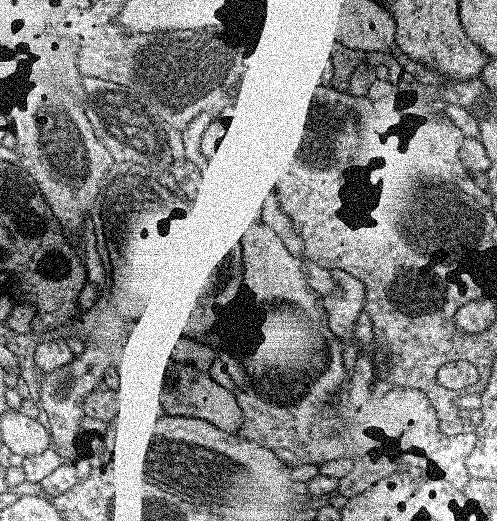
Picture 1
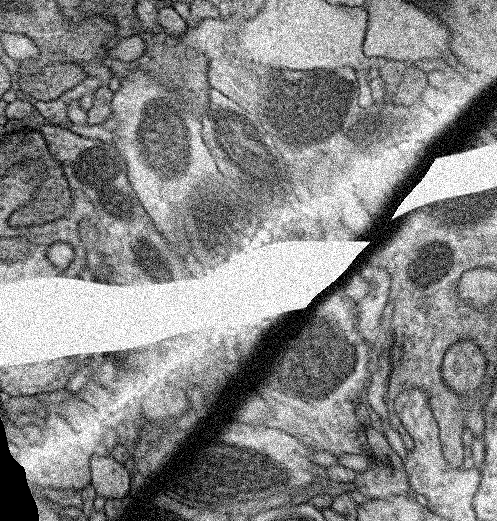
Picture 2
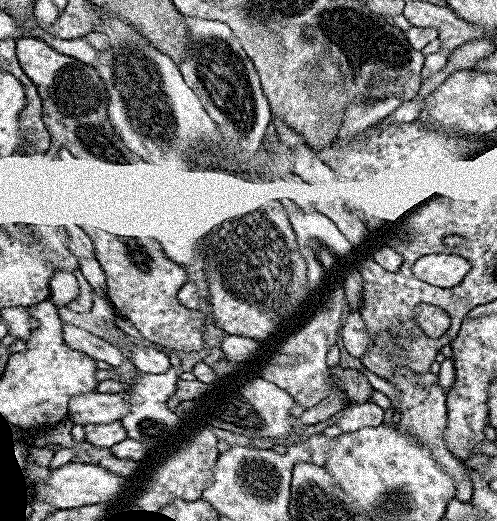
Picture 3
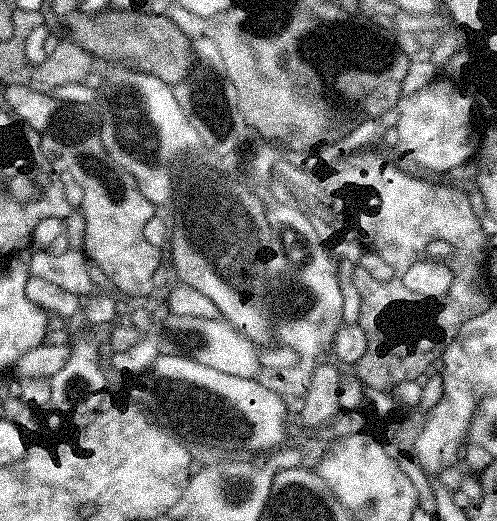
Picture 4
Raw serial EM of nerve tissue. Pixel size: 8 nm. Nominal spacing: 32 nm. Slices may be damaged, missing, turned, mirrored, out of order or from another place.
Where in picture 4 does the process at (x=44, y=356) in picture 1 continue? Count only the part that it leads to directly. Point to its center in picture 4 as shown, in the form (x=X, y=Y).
(x=100, y=311)

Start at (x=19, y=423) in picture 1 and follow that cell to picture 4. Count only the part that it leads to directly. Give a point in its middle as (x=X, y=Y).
(x=46, y=360)

